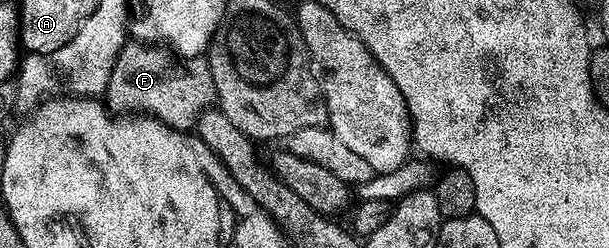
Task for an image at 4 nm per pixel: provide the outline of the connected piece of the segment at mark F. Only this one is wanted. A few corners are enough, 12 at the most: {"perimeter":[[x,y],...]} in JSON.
{"perimeter":[[126,44],[110,111],[192,131],[217,97],[208,59]]}

